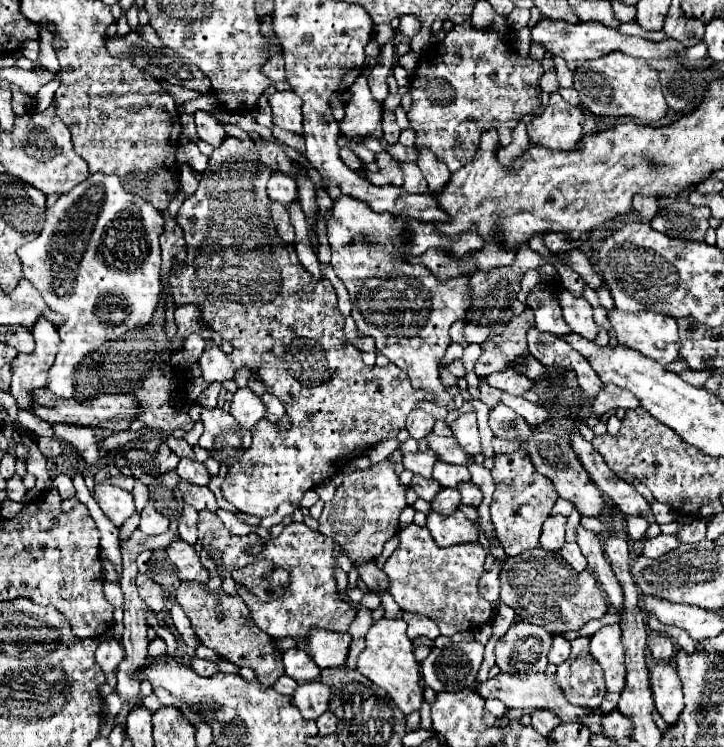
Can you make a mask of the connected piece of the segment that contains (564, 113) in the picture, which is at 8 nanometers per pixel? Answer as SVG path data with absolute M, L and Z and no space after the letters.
M553 93L545 113L527 125L527 133L535 145L573 151L579 149L579 141L583 139L583 123L583 111L569 105L559 93Z

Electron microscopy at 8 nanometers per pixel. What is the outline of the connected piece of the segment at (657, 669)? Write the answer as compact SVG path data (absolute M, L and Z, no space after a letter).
M655 663L649 675L651 675L653 699L655 699L657 711L665 719L665 723L671 727L677 723L677 719L685 707L677 671L669 663Z

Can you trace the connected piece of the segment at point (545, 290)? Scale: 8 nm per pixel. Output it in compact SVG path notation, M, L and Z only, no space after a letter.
M539 283L527 297L527 303L531 305L535 313L535 325L539 331L551 333L555 337L565 337L571 333L567 323L563 321L561 307L555 301L555 295L545 283Z

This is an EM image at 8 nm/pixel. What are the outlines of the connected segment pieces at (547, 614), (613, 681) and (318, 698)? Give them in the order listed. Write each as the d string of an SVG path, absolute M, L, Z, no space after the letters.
M535 547L517 557L507 557L501 569L501 601L515 609L527 623L545 627L549 633L579 631L587 621L607 613L605 595L591 571L577 573L559 553Z
M609 625L591 637L591 655L603 667L607 691L621 693L625 687L625 649L621 643L621 627Z
M309 681L299 685L299 689L293 695L293 703L301 711L303 719L317 719L327 711L329 697L331 697L329 685L323 685L321 681Z

